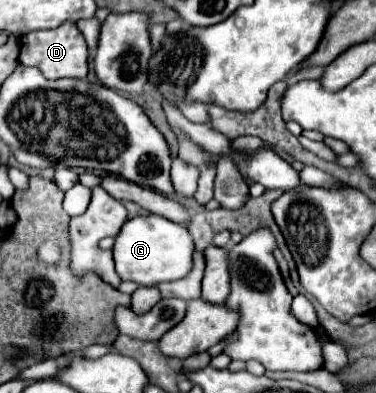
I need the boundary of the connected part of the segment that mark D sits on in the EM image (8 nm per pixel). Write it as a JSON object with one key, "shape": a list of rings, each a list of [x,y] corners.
{"shape":[[[66,21],[54,29],[30,31],[20,37],[20,63],[38,67],[46,79],[76,77],[84,79],[88,75],[88,45],[80,35],[80,29],[74,21]]]}

